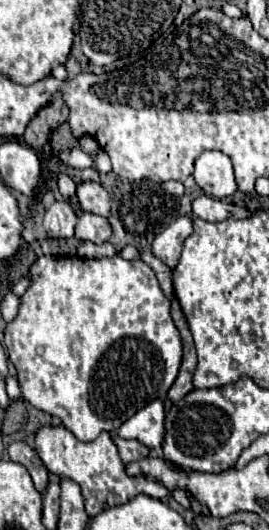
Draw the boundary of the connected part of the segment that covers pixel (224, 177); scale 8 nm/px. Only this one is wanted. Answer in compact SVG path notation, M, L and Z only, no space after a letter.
M203 151L195 159L195 183L209 197L229 197L237 191L231 159L221 151Z

